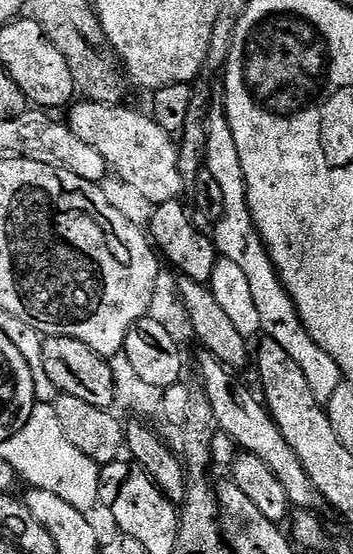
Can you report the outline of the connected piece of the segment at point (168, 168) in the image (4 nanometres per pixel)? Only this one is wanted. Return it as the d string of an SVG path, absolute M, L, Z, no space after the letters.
M87 101L78 103L67 112L68 126L74 133L78 133L78 137L82 137L82 141L86 141L86 145L102 153L116 178L129 183L137 195L148 198L152 204L165 203L183 196L186 180L180 172L177 140L164 132L151 114L131 111L128 105L111 107Z

